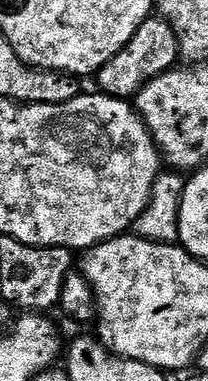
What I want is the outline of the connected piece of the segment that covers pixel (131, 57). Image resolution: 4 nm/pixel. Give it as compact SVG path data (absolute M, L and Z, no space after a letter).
M152 16L143 21L141 28L137 28L133 40L129 40L129 44L125 44L125 48L121 48L113 60L98 70L98 89L110 98L134 99L144 84L172 69L180 58L179 35L176 34L174 25L162 16Z

